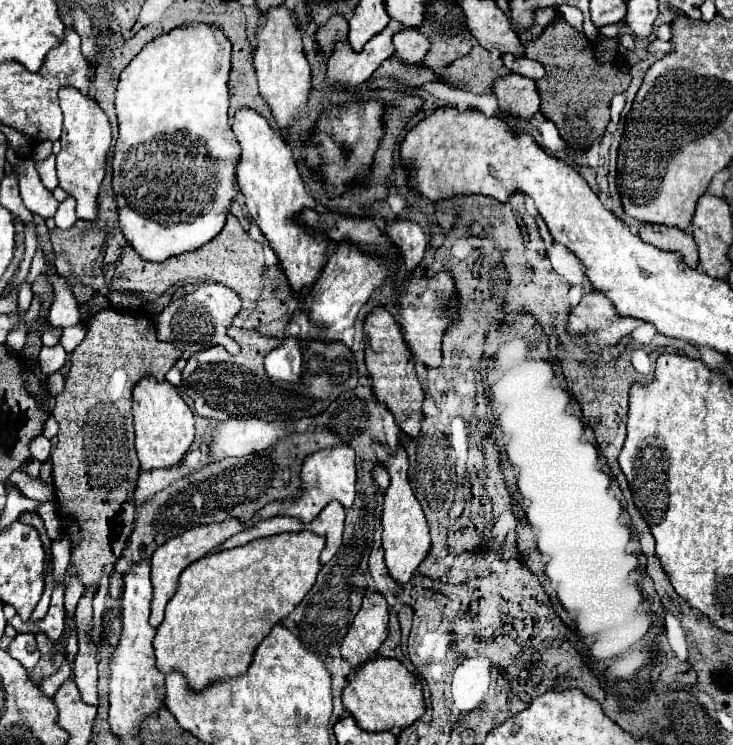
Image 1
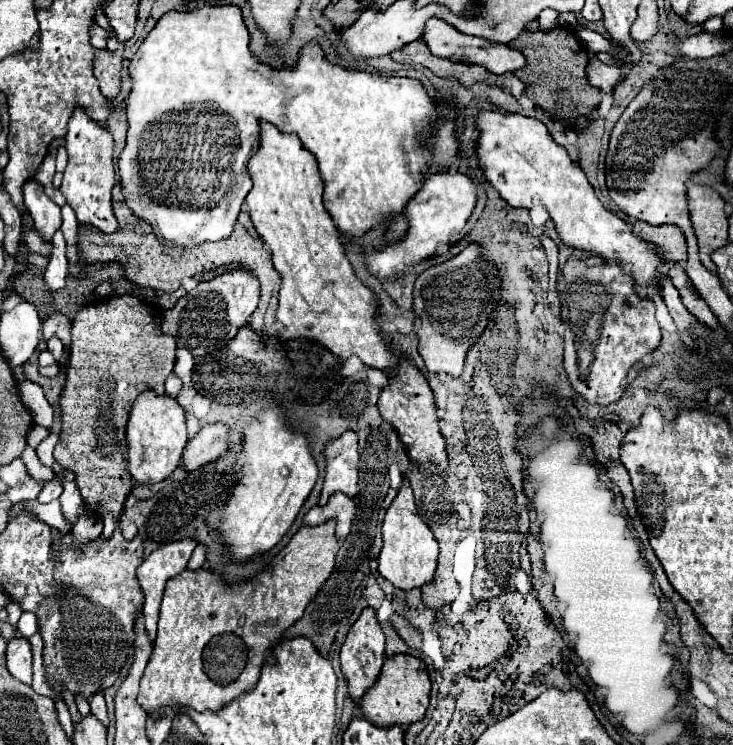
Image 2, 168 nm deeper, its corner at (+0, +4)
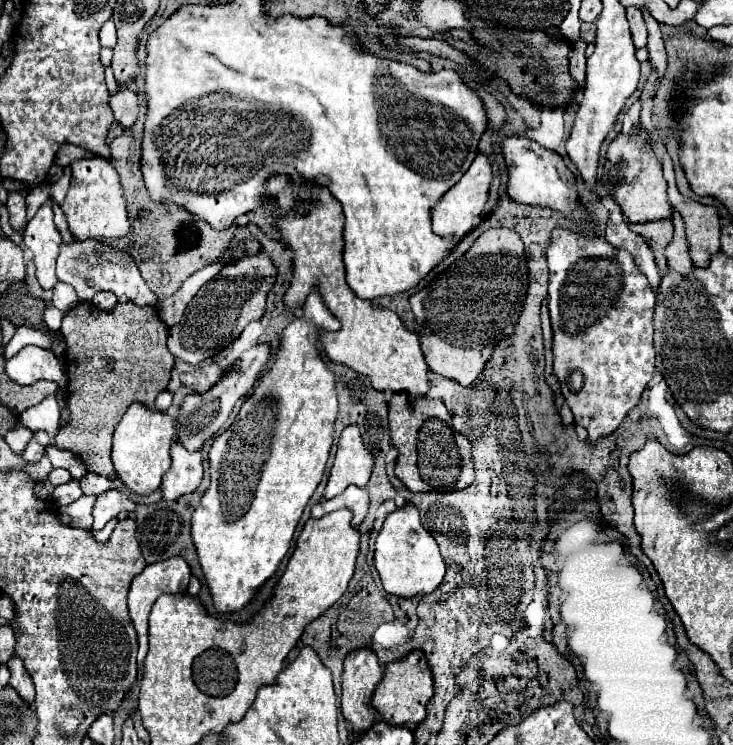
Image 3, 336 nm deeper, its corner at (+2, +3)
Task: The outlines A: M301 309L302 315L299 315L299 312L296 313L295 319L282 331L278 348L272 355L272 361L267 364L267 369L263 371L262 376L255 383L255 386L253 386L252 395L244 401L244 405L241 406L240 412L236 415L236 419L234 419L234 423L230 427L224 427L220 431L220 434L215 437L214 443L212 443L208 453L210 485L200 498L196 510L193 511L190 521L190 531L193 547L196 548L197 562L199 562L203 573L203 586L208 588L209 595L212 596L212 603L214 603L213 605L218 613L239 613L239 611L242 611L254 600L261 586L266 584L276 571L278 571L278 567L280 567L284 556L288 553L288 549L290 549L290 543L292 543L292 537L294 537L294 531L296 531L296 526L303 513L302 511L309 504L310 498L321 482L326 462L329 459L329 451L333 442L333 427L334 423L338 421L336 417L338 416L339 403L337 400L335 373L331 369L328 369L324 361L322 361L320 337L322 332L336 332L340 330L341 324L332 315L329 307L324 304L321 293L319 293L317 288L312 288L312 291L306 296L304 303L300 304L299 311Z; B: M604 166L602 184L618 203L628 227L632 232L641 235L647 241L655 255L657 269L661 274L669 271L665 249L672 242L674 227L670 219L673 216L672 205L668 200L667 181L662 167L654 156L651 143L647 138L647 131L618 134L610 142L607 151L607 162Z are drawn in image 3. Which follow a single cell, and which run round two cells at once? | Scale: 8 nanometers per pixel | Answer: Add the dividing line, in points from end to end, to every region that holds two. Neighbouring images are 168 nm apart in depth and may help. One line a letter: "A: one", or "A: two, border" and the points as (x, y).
A: one
B: two, border (669, 220), (648, 221), (628, 222)

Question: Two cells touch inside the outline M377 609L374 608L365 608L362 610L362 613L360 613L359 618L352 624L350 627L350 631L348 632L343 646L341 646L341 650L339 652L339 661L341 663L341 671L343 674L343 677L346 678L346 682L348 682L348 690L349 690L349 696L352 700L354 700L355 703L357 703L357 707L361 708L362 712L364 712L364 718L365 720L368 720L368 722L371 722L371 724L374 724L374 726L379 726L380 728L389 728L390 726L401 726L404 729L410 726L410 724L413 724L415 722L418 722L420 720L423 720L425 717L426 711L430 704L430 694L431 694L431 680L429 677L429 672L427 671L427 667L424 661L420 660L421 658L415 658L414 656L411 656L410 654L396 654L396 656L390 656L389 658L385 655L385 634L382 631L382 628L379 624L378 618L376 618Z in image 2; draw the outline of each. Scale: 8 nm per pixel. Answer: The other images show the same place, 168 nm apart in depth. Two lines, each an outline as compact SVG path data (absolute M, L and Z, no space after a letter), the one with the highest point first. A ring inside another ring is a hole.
M365 608L359 618L352 624L343 646L339 652L339 661L343 677L348 682L349 696L355 703L364 692L373 686L380 674L381 668L387 656L385 655L385 634L376 618L377 609Z
M403 653L385 659L376 682L357 702L365 720L380 728L396 725L404 729L423 720L430 704L431 680L425 662L420 659Z

